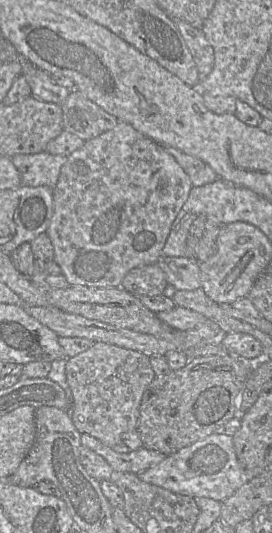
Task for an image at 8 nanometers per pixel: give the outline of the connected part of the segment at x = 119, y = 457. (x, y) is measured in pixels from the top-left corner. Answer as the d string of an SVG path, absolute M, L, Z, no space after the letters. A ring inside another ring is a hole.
M83 433L80 436L81 445L101 455L116 473L140 473L160 463L166 455L155 450L141 447L129 452L119 452L105 445L95 437Z

